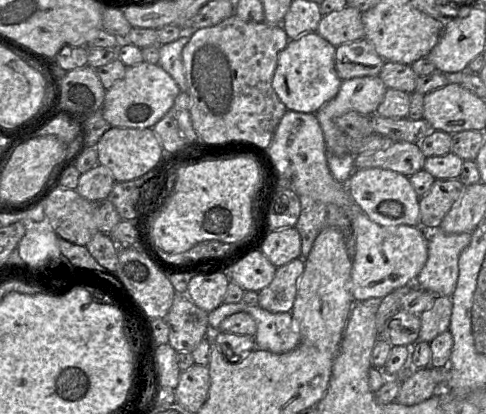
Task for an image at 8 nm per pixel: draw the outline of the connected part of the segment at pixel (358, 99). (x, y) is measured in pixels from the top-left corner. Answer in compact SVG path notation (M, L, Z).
M378 76L342 81L337 96L315 114L329 154L347 154L345 153L346 134L338 129L335 119L348 112L357 112L365 116L376 114L387 89Z

